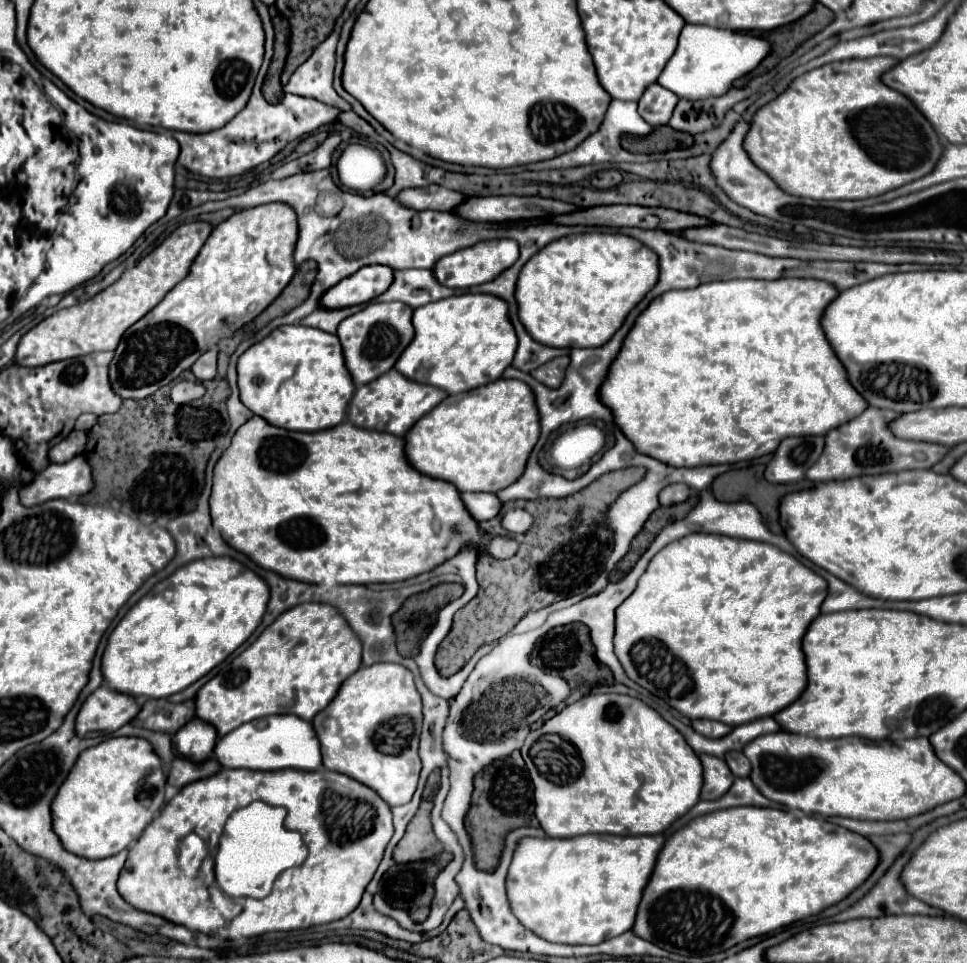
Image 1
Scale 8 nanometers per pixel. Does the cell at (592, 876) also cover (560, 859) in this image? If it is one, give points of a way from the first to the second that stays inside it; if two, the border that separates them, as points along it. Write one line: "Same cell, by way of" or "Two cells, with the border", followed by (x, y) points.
Same cell, by way of (576, 871)

